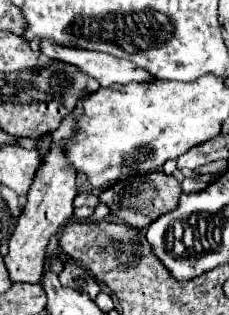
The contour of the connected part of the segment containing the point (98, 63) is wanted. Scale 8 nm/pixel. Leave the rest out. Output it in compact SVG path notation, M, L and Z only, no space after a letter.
M50 38L40 40L40 50L42 50L42 54L50 56L52 60L60 60L60 62L80 68L88 76L96 78L100 82L100 86L150 82L154 78L148 70L138 68L130 60L116 58L106 52L92 52L92 50L60 46L56 42L50 42Z

